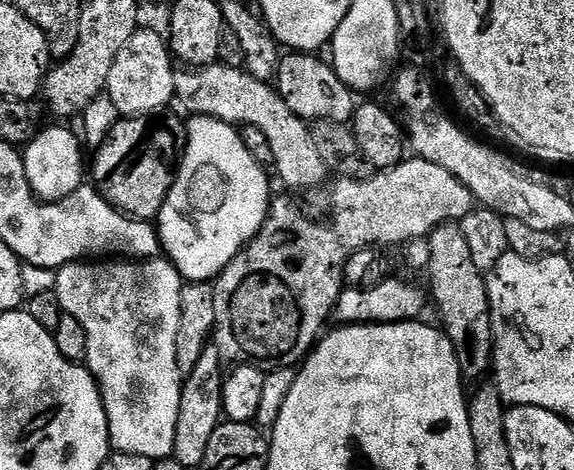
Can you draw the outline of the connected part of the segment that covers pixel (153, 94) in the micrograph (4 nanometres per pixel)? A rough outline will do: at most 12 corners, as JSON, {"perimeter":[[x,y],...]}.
{"perimeter":[[138,28],[107,75],[122,118],[174,104],[168,40]]}

